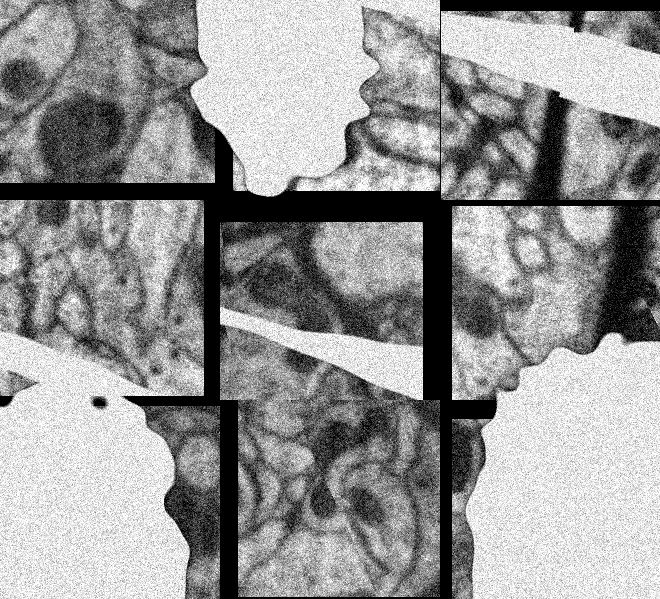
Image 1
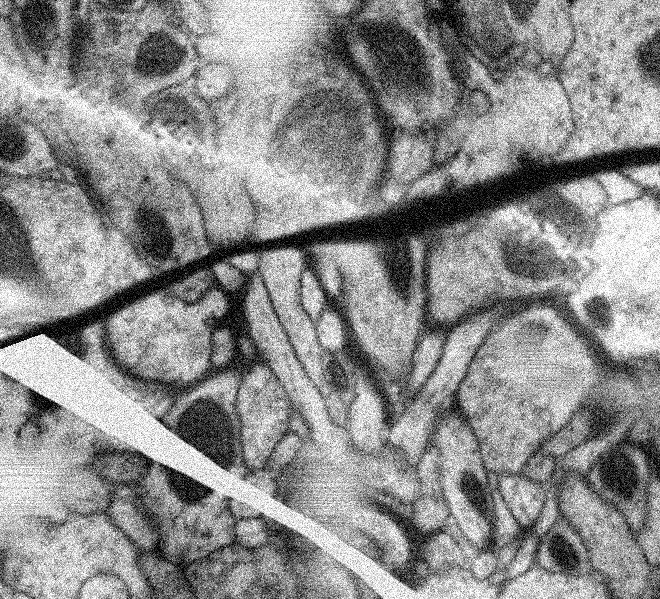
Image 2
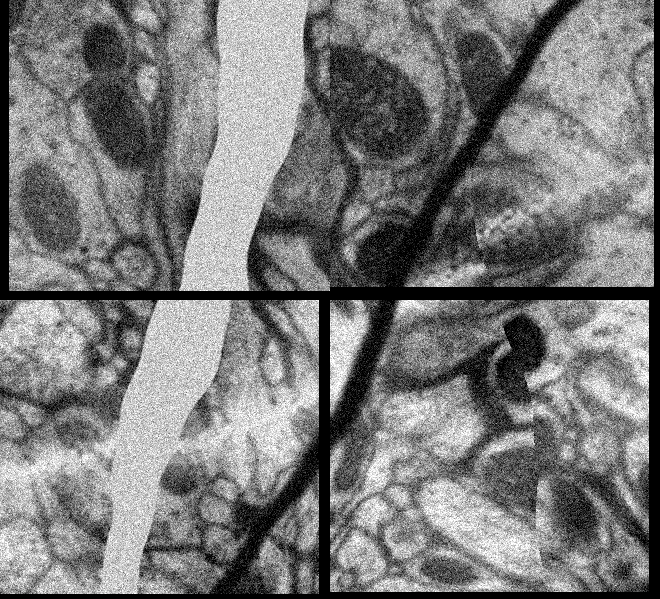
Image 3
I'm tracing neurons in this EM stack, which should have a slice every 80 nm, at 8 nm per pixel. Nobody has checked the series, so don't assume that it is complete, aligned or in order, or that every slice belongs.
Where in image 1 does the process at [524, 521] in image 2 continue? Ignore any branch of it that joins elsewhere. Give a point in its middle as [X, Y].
[290, 458]

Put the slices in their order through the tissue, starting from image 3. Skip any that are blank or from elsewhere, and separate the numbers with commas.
3, 2, 1

